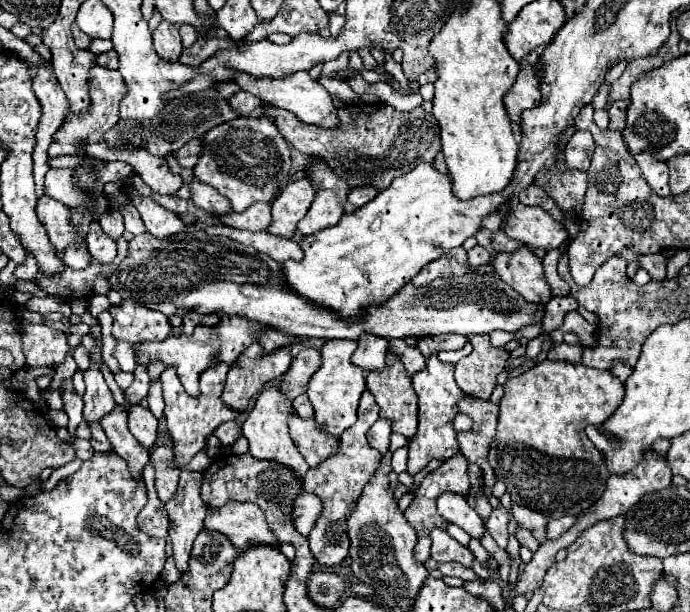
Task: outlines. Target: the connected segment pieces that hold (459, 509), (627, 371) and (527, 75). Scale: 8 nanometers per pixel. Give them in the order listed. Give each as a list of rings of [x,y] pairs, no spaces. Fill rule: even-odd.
[[[445,493],[437,501],[437,509],[439,509],[441,517],[455,523],[463,531],[467,531],[473,539],[481,539],[485,535],[483,519],[471,509],[471,505],[467,503],[465,497],[461,497],[457,493]]]
[[[615,361],[609,371],[611,371],[619,381],[625,381],[625,379],[631,375],[631,367],[629,367],[627,363],[623,363],[623,361]]]
[[[523,67],[517,75],[517,81],[513,83],[513,87],[509,89],[509,93],[505,95],[505,107],[507,113],[511,117],[511,121],[521,127],[521,113],[525,109],[537,107],[541,99],[541,91],[539,91],[539,79],[535,77],[533,69]]]

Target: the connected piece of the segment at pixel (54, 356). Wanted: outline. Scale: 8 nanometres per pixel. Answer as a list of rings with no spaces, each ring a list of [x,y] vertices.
[[[29,325],[23,329],[23,353],[27,365],[57,367],[73,353],[67,345],[67,335],[47,325]]]

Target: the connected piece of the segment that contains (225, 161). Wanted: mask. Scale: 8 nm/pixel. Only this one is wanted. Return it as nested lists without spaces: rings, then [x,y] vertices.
[[[239,117],[227,121],[209,129],[201,141],[201,157],[193,167],[193,175],[227,197],[233,211],[245,211],[251,203],[257,201],[271,203],[273,191],[279,189],[289,177],[289,145],[267,117]]]

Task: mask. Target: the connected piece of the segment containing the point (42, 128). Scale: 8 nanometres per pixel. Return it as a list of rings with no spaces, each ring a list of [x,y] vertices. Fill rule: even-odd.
[[[27,63],[27,67],[29,67],[31,79],[33,79],[33,93],[41,103],[41,119],[39,119],[39,127],[37,127],[37,135],[35,135],[37,143],[35,143],[35,151],[33,151],[35,191],[41,197],[43,179],[45,179],[45,173],[49,171],[47,147],[51,143],[53,133],[63,125],[63,121],[69,113],[69,103],[67,103],[63,89],[59,87],[59,81],[55,79],[55,73],[51,67],[35,67],[33,63]]]

